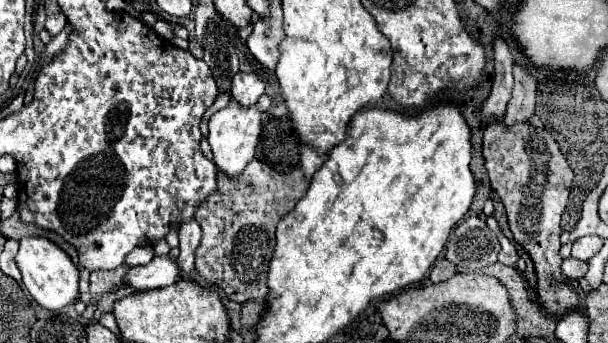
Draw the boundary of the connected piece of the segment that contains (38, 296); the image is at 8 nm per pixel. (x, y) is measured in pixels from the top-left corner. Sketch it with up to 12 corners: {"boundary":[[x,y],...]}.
{"boundary":[[22,237],[16,265],[40,307],[78,297],[78,269],[44,237]]}

